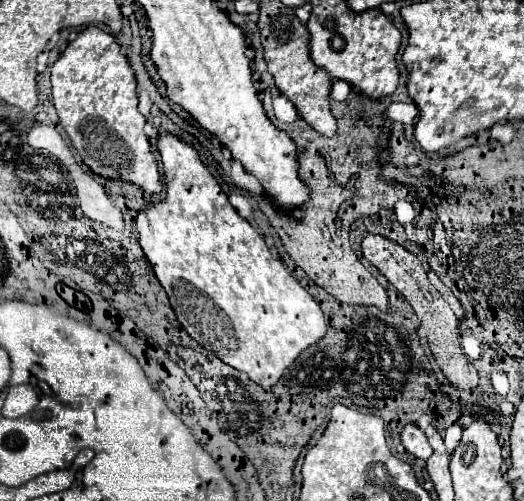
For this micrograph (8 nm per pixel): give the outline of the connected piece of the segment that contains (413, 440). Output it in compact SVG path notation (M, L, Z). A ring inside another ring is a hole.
M407 425L401 433L401 441L403 441L407 453L411 453L417 459L429 459L433 453L427 443L425 433L417 425Z

